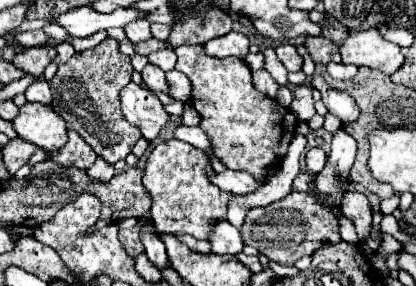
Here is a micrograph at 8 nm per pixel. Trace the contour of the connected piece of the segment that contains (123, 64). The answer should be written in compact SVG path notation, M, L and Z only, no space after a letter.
M105 38L99 46L77 52L71 60L59 64L57 74L51 80L55 96L51 104L53 110L67 122L69 130L79 132L83 140L111 164L125 158L141 138L139 128L125 120L119 102L119 92L131 82L131 72L131 58L119 52L119 42L115 38Z

